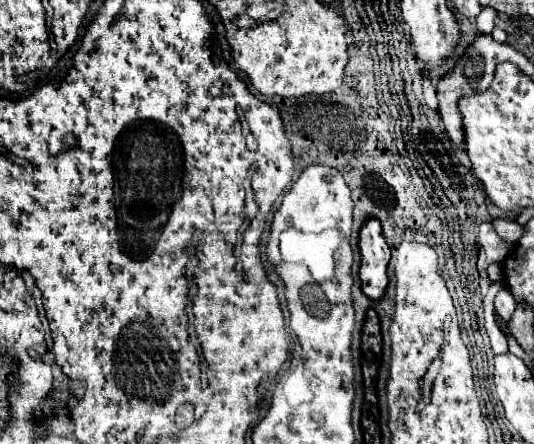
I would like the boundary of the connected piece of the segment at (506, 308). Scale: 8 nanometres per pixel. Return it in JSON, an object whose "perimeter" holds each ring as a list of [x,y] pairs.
{"perimeter":[[[500,289],[500,293],[494,297],[494,307],[496,307],[496,313],[508,321],[516,309],[516,301],[512,297],[512,293],[508,289]]]}

